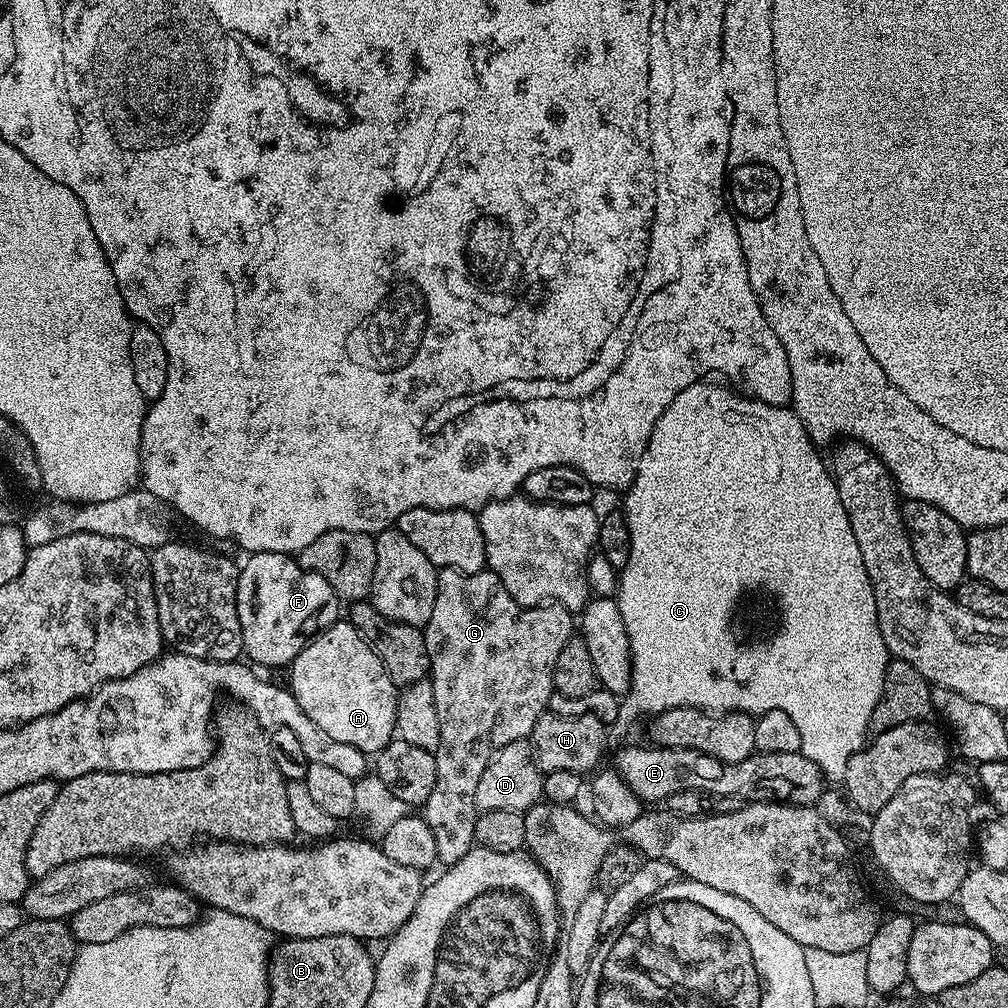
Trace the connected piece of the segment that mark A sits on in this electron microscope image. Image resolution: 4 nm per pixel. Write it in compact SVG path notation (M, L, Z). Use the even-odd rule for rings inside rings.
M337 619L312 637L293 658L292 697L302 706L306 718L326 730L330 738L358 746L365 754L375 754L396 736L397 685L386 674L378 654L347 619Z

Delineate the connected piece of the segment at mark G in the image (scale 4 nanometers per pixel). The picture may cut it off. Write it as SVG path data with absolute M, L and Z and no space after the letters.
M453 568L439 569L436 578L436 597L434 598L434 610L430 614L430 618L422 625L424 641L426 642L426 654L430 658L430 666L428 667L430 679L432 681L432 689L434 690L434 710L438 710L438 730L440 731L440 745L436 751L436 777L434 778L434 790L430 790L430 798L422 806L422 815L424 821L430 826L430 830L434 830L434 850L436 851L436 859L441 865L451 866L459 862L462 858L466 858L466 854L476 844L474 838L474 826L476 825L476 817L478 809L474 802L474 794L478 790L478 778L482 778L480 768L490 766L490 762L499 754L503 747L510 742L522 740L531 737L534 730L534 722L538 722L538 718L543 712L549 711L548 703L551 694L554 691L552 679L554 678L554 662L558 662L558 654L562 650L562 646L566 646L566 642L573 639L574 636L574 616L568 609L563 608L555 602L544 602L539 606L525 606L519 604L511 594L506 590L506 586L502 586L502 582L498 578L498 574L487 570L475 572L474 574L466 574L459 572Z

